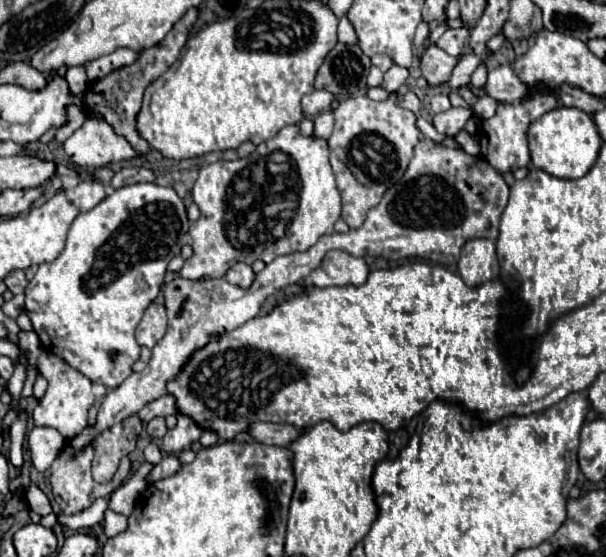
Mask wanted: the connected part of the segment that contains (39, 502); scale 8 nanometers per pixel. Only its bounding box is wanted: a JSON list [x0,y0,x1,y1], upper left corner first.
[27,483,51,517]

